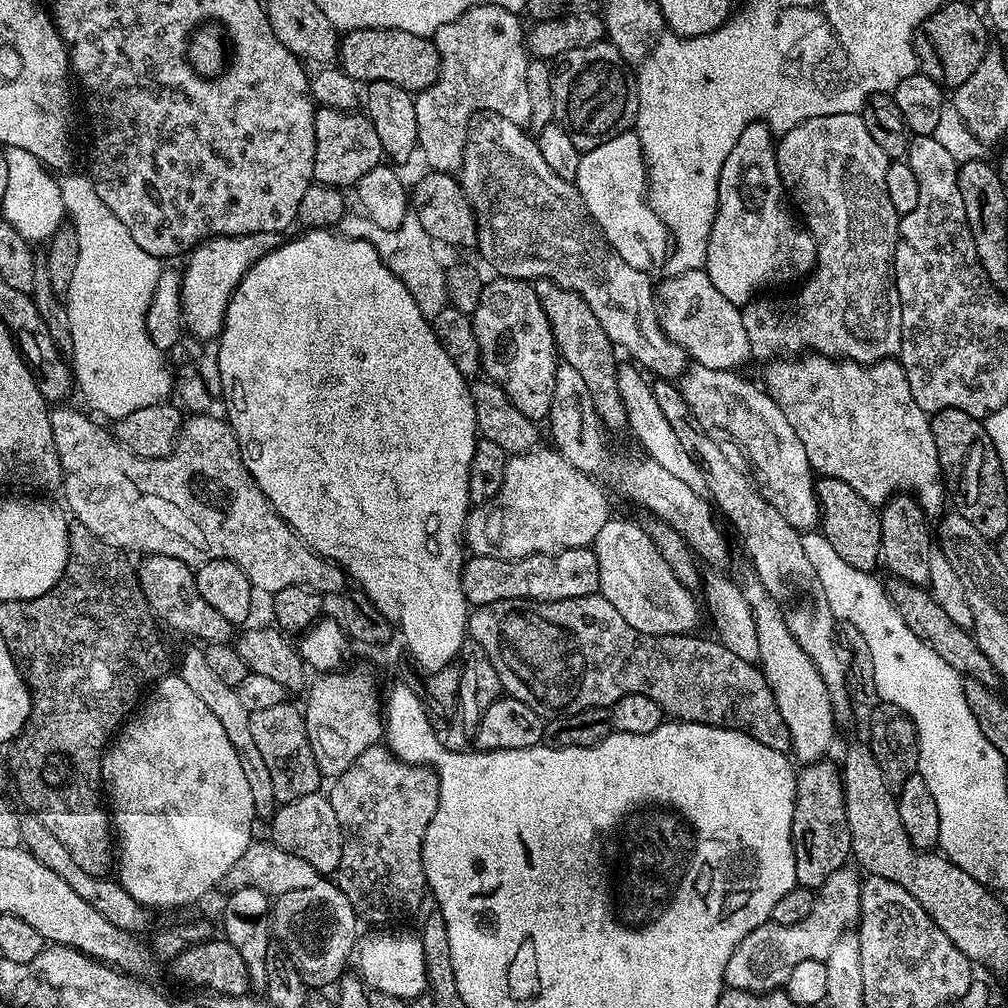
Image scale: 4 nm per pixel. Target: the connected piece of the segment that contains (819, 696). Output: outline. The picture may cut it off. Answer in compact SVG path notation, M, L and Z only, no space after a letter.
M752 582L748 588L745 587L744 595L748 605L752 607L757 625L758 662L761 672L775 696L778 714L782 722L786 722L786 730L790 730L792 735L791 755L797 761L800 759L801 765L813 764L816 760L825 759L829 755L828 747L832 744L832 735L838 727L836 715L832 712L829 691L826 690L817 667L798 646L798 642L794 642L793 635L785 624L780 602L773 599L756 582Z

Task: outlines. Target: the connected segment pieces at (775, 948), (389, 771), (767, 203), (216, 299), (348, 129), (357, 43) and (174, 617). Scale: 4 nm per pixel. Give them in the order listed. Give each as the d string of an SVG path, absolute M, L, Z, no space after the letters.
M845 866L834 870L834 874L830 874L830 878L824 883L824 887L819 889L816 896L816 905L810 910L810 914L806 914L806 918L802 918L802 922L797 924L773 924L769 922L758 926L758 930L746 934L746 938L742 938L742 942L738 942L734 954L730 954L730 962L726 962L725 985L728 988L737 988L743 992L757 994L774 992L783 989L786 978L790 976L790 970L794 970L794 966L798 966L798 962L806 962L807 960L824 961L830 954L834 942L838 942L841 934L849 931L853 927L852 923L855 920L857 923L862 916L860 911L862 880L861 877L856 877L850 869L851 867Z
M378 743L362 750L352 765L331 784L332 789L327 789L326 795L330 806L334 806L342 834L342 858L334 873L334 883L346 894L357 917L361 921L369 920L372 926L384 926L389 923L387 920L416 914L428 888L422 850L426 830L434 818L434 810L438 810L440 779L431 768L410 764L383 743Z
M763 122L748 124L746 130L742 130L739 135L738 142L734 142L734 150L726 154L726 162L720 171L718 206L706 246L703 269L708 273L710 282L714 282L715 288L721 292L722 298L734 305L743 306L748 301L757 299L763 293L760 292L763 288L768 288L771 284L788 284L799 276L807 277L815 266L816 237L798 223L790 207L790 200L776 165L774 133Z
M255 232L241 236L214 236L187 253L188 265L182 268L180 278L180 314L183 327L200 342L212 342L224 329L224 315L230 298L258 258L270 254L282 243L281 233Z
M317 107L316 117L314 118L314 174L313 181L326 186L334 186L341 190L355 189L356 183L362 178L362 174L367 174L374 170L385 159L382 150L382 142L378 139L378 134L374 131L374 126L368 121L367 115L359 111L343 112L337 108Z
M363 28L343 33L338 64L357 82L394 82L413 94L425 92L440 73L440 55L429 37L406 34L406 30L393 28Z
M145 555L142 560L138 564L140 589L157 621L164 623L165 620L174 631L204 640L205 645L227 644L233 639L234 625L226 622L226 618L222 618L222 614L218 614L202 594L198 594L196 573L190 565L178 558L161 555Z

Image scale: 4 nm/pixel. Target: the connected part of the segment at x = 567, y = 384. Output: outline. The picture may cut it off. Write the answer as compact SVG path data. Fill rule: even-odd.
M563 362L556 366L554 398L546 417L547 424L552 431L551 443L555 451L566 458L574 470L582 470L582 474L592 477L601 485L612 486L613 493L616 491L618 495L641 504L650 512L656 508L657 494L662 498L663 523L673 528L701 561L709 560L708 564L712 566L722 565L720 563L728 556L728 540L720 529L721 521L713 505L694 494L685 483L665 471L664 467L658 466L658 462L640 454L635 456L632 452L619 452L618 449L611 448L608 445L609 433L596 412L590 390L586 390L586 381L582 379L582 374L578 374L578 370L574 370L574 366Z

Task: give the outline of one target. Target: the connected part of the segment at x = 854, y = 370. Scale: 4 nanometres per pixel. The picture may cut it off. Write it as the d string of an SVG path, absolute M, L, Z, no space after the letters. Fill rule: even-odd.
M804 354L797 359L800 360L797 364L787 364L784 360L787 359L773 359L765 367L769 368L764 372L763 383L768 395L778 402L782 414L786 414L790 426L794 426L813 473L846 482L850 490L873 506L883 506L893 496L907 494L916 498L929 518L939 517L945 511L946 485L938 462L938 446L934 446L932 422L929 413L914 402L910 382L899 359L863 365L843 358Z

